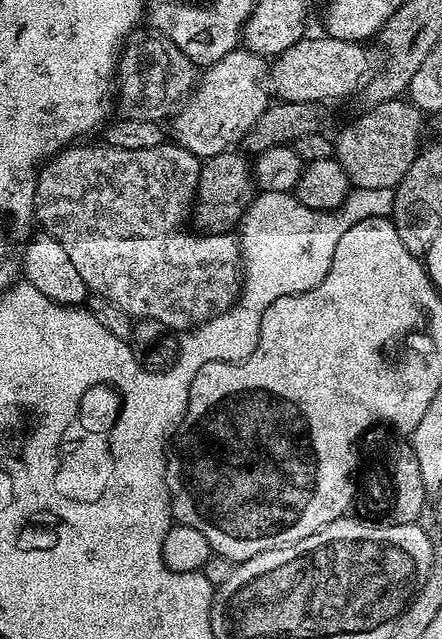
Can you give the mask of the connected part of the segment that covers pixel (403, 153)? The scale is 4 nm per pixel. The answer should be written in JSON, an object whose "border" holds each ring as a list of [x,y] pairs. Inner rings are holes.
{"border":[[[407,99],[371,105],[353,124],[348,124],[334,140],[334,159],[346,170],[352,188],[366,190],[395,190],[406,178],[406,170],[420,152],[420,119],[422,113]]]}

